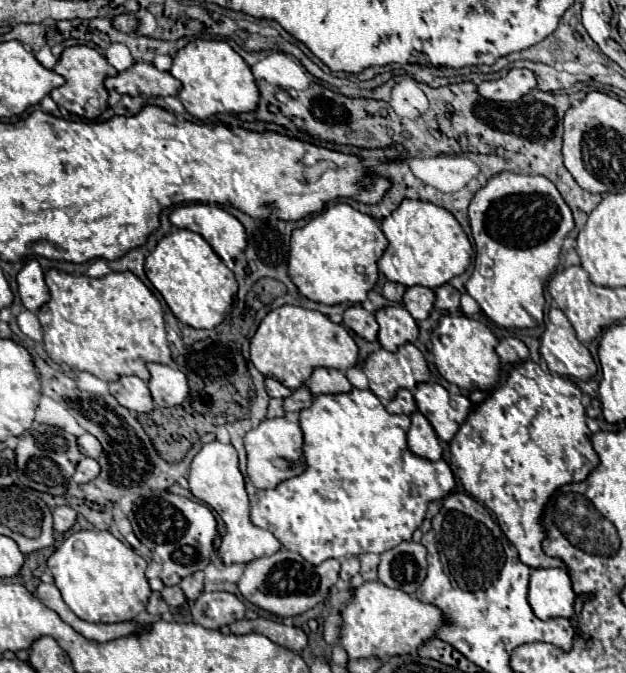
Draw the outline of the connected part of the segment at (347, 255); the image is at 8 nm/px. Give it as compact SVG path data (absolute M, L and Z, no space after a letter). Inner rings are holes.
M337 202L317 214L307 226L293 230L289 276L303 296L321 304L363 302L367 292L377 282L377 260L387 248L387 240L377 222L351 208L347 202ZM355 266L363 266L365 274L357 274Z

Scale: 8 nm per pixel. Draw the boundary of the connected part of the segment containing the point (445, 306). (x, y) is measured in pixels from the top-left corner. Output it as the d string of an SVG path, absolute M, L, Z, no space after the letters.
M443 284L435 290L435 308L449 314L459 314L459 296L459 290L455 290L451 284Z

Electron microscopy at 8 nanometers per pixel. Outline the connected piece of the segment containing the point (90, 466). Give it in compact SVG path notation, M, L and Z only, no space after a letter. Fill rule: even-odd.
M83 458L79 464L77 464L77 470L73 474L73 480L77 484L85 484L85 482L91 482L97 474L99 474L99 464L93 460L93 458Z

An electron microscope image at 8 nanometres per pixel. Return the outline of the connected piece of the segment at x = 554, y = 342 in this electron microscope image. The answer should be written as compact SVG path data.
M559 308L549 310L549 324L541 336L539 352L547 368L561 376L589 380L597 372L591 352L577 340L573 326Z

